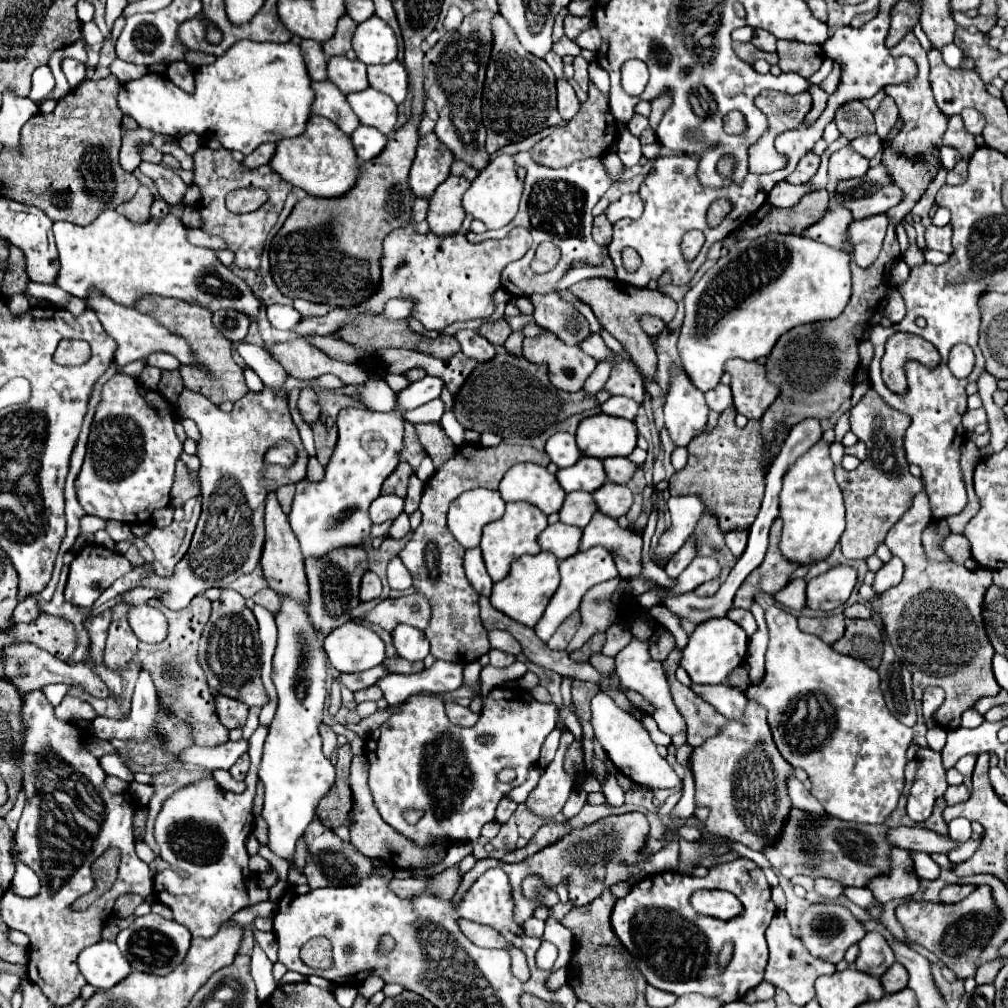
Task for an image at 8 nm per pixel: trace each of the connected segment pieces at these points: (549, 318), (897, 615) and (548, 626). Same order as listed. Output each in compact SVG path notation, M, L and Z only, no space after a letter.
M557 293L549 295L533 295L529 297L533 303L533 319L537 325L555 333L567 345L577 345L585 333L589 333L589 325L585 317L567 301L563 301Z
M921 491L885 537L889 551L905 565L903 579L899 585L875 595L871 607L881 615L895 655L905 659L907 669L913 673L913 697L919 699L927 685L939 685L947 693L945 705L937 711L937 723L949 731L959 727L961 713L973 701L999 691L991 671L995 651L983 623L983 599L991 585L991 569L979 567L977 571L969 571L955 563L929 563L921 545L921 531L929 521L929 497Z
M591 547L589 551L583 551L583 553L575 553L567 559L563 559L559 563L559 573L561 573L561 585L559 589L555 591L555 595L551 597L549 605L547 605L547 611L545 615L541 617L541 621L535 625L535 633L541 641L549 641L549 637L555 633L555 629L561 625L561 621L571 615L575 609L579 609L579 603L581 603L581 597L597 583L603 583L603 581L609 581L613 577L617 577L617 567L613 563L613 557L607 553L607 549L603 547Z

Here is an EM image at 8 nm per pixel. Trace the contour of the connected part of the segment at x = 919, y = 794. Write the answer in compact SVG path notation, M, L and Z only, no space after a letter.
M919 749L917 759L921 761L921 765L909 793L907 813L913 821L925 821L933 811L935 799L945 793L947 781L945 769L941 765L941 755L937 751Z

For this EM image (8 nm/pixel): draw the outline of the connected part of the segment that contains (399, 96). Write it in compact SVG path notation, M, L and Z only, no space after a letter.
M391 61L387 65L367 65L369 87L389 95L397 105L407 97L407 71L401 61Z

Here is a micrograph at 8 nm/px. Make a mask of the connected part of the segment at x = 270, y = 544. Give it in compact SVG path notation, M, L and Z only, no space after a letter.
M269 491L265 499L265 545L261 553L261 567L269 587L275 593L289 593L291 597L301 597L307 601L307 577L303 571L301 551L297 549L297 539L293 537L287 515L283 513L275 491Z

